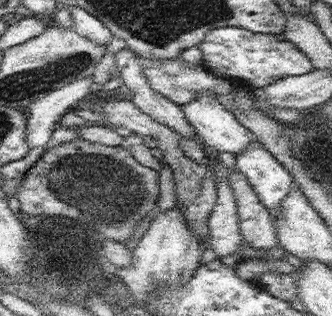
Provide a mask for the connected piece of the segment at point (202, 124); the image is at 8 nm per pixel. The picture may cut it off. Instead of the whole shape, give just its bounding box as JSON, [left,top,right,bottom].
[182,91,252,154]

